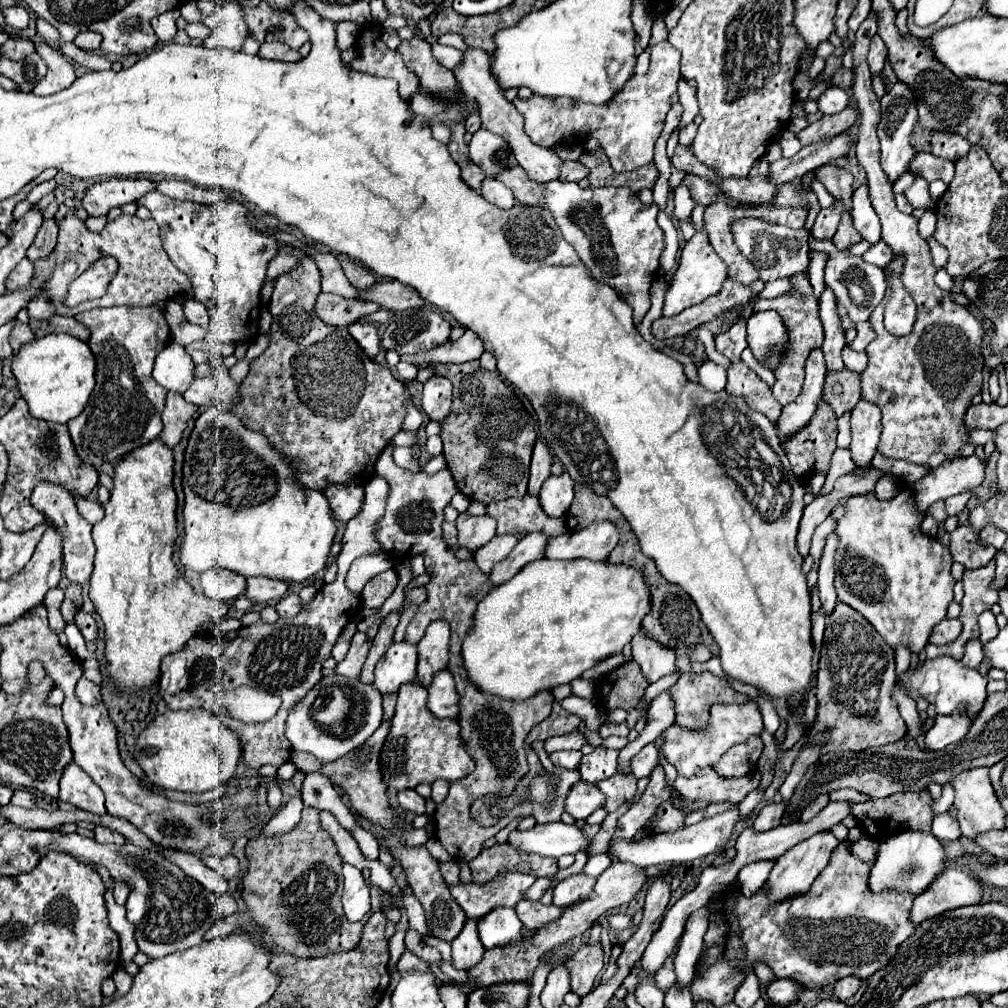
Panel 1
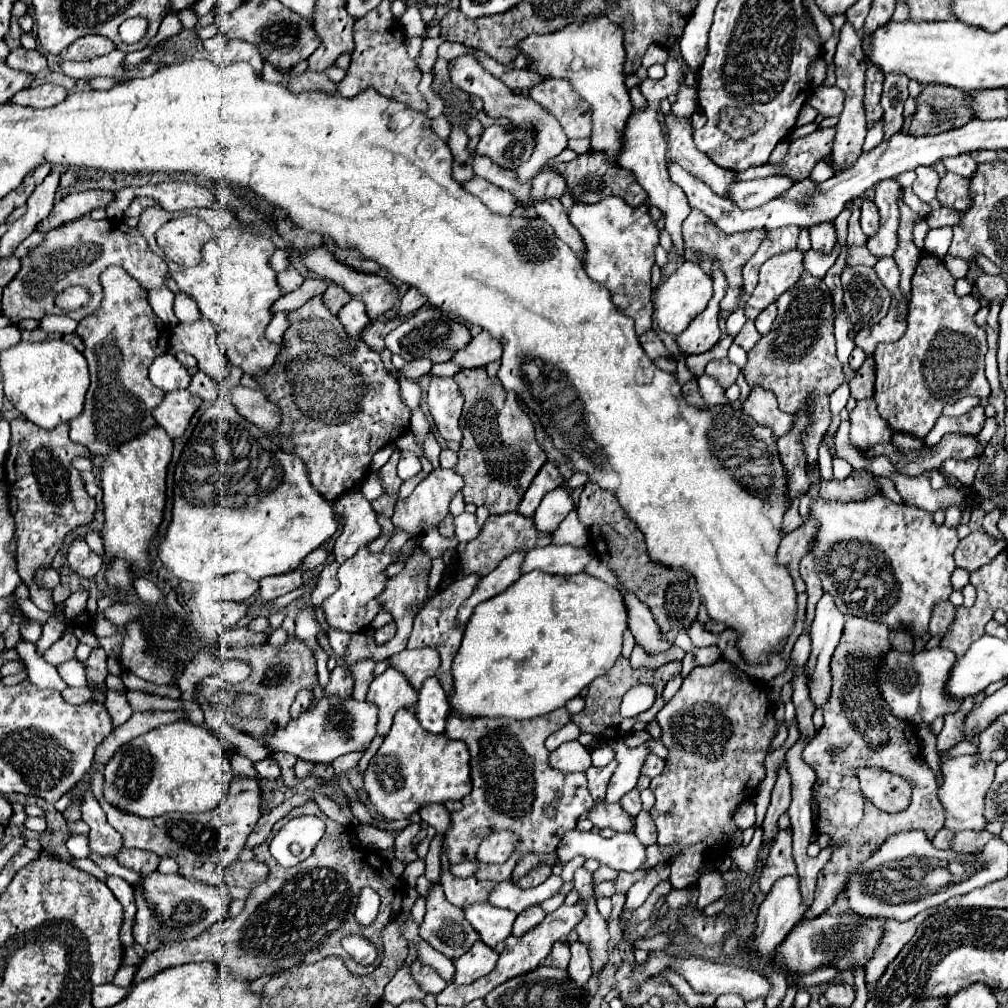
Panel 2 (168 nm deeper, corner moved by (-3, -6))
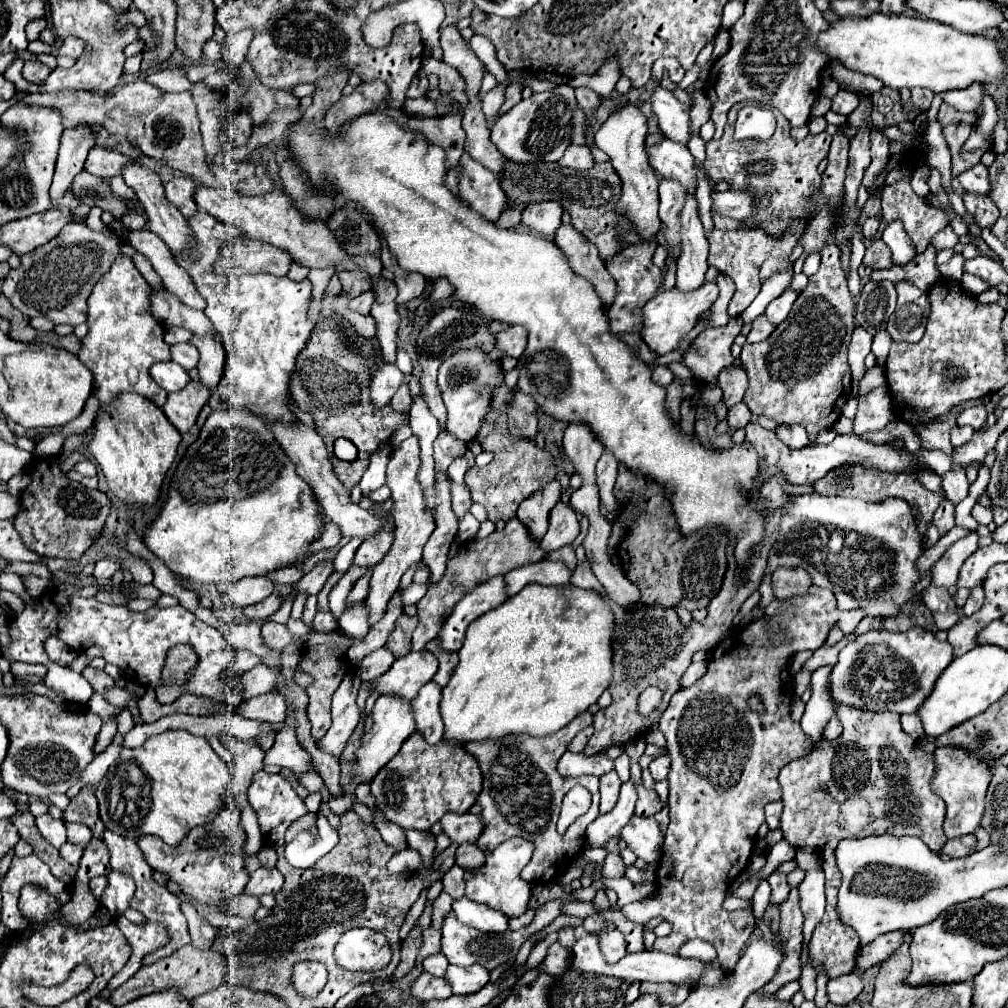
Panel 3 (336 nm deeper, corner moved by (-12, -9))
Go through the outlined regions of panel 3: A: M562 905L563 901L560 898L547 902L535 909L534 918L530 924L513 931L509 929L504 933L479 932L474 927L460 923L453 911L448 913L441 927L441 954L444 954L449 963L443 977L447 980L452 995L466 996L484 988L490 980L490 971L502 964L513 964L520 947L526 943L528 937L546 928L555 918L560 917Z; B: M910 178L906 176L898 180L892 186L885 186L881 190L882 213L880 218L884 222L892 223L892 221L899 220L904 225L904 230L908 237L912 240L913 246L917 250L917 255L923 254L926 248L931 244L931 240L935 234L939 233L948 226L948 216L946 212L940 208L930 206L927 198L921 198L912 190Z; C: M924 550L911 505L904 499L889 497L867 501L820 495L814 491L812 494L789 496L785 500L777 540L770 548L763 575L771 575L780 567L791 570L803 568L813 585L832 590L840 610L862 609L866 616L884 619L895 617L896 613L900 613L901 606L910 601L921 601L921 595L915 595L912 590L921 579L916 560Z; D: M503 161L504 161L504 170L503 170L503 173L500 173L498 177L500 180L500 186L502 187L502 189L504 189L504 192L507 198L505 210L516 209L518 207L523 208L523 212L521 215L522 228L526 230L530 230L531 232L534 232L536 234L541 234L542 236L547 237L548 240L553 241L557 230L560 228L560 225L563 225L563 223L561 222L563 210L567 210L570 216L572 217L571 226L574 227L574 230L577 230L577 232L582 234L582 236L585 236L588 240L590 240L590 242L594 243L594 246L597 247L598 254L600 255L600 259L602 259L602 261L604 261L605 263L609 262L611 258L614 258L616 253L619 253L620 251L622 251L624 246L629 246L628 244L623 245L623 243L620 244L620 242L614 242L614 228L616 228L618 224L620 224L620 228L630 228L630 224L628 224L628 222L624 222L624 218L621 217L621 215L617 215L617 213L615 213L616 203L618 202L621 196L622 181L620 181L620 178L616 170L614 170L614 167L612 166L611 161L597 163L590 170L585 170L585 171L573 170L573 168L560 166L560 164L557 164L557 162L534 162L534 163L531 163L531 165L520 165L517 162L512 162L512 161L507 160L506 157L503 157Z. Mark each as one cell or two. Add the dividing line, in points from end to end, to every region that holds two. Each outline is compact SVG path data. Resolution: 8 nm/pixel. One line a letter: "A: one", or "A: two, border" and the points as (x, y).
A: two, border (449, 964), (468, 966), (478, 963), (489, 971)
B: one
C: one
D: two, border (523, 209), (527, 205), (545, 200), (557, 200), (563, 209)

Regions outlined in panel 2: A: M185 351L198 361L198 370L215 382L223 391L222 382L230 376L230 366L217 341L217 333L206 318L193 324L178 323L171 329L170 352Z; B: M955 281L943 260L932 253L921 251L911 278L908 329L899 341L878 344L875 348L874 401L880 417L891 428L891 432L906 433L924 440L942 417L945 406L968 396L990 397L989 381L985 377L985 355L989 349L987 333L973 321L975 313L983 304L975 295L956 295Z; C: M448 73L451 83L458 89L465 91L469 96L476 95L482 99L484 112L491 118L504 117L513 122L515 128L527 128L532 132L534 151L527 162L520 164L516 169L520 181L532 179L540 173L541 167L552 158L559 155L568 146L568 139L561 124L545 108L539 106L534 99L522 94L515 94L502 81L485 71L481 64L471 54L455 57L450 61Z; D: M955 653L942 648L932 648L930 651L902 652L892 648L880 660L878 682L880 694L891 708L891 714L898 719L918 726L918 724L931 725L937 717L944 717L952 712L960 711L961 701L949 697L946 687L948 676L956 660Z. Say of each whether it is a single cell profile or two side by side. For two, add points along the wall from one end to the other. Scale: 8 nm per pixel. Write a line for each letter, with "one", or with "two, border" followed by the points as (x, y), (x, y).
A: one
B: one
C: one
D: one

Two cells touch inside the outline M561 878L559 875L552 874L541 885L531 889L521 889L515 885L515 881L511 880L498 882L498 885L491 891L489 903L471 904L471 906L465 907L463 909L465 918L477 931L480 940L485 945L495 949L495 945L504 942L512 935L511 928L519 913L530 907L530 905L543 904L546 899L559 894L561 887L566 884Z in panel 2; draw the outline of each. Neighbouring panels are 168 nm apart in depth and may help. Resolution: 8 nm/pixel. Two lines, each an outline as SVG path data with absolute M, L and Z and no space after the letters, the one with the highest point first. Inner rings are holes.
M550 875L547 880L537 887L521 889L515 881L505 880L491 891L489 903L495 907L505 908L519 914L530 905L543 904L546 899L558 895L566 882L559 875Z
M490 903L471 904L471 906L465 907L463 911L468 923L477 931L480 940L483 941L485 945L494 949L495 945L502 941L504 942L512 935L511 928L513 927L515 918L518 916L514 911L495 907L495 905L491 905Z

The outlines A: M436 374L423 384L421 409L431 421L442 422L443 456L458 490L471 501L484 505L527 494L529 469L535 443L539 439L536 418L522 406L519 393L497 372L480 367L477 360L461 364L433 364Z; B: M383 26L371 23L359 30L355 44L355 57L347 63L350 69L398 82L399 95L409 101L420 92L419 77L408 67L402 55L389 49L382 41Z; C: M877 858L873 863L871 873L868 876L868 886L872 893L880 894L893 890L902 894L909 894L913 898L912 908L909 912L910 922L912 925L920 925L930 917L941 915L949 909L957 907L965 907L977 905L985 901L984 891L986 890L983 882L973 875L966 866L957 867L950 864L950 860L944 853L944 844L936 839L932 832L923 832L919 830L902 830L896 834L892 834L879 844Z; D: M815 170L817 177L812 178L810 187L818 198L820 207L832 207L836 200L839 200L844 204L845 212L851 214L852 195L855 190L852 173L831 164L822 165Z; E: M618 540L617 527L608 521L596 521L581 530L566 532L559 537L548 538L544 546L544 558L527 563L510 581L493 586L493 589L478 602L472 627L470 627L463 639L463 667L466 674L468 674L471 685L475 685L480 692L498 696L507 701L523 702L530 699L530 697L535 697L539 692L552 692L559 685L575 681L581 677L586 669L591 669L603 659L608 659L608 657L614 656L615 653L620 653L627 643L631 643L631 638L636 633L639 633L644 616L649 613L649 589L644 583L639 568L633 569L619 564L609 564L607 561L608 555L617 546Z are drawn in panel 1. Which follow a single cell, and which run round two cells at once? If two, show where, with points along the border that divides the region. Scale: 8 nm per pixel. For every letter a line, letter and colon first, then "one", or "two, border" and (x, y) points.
A: two, border (436, 374), (445, 376), (452, 384), (450, 411), (443, 422)
B: one
C: two, border (950, 865), (925, 890), (913, 898)
D: two, border (818, 177), (826, 190), (836, 199)
E: two, border (544, 558), (575, 558), (606, 560)

